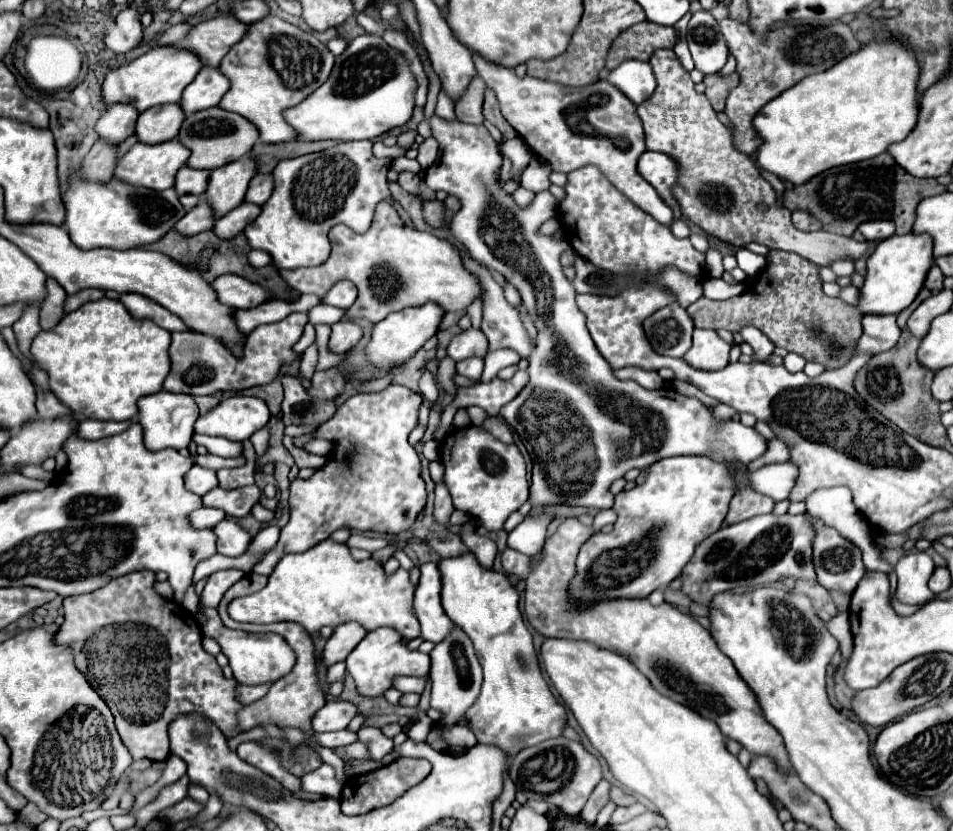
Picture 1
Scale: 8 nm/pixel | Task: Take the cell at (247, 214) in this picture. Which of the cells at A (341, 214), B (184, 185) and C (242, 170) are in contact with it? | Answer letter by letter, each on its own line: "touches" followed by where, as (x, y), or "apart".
A: touches (255, 219)
B: apart
C: touches (231, 209)

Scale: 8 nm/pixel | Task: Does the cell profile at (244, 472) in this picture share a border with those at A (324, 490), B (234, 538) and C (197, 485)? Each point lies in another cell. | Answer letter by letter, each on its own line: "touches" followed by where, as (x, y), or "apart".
A: apart
B: apart
C: touches (217, 478)

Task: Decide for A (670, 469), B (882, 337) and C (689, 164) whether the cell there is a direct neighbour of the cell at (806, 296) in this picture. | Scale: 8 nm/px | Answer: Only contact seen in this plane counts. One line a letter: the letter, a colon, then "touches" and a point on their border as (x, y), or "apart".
A: apart
B: touches (861, 335)
C: touches (797, 254)

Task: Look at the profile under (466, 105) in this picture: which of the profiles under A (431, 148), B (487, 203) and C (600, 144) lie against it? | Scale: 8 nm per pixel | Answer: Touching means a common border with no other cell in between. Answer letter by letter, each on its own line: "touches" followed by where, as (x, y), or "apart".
A: apart
B: touches (468, 123)
C: touches (483, 80)

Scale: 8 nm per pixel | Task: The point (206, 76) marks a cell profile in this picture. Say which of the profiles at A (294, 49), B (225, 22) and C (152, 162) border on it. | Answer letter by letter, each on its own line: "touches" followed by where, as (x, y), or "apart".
A: touches (229, 82)
B: touches (210, 66)
C: apart

